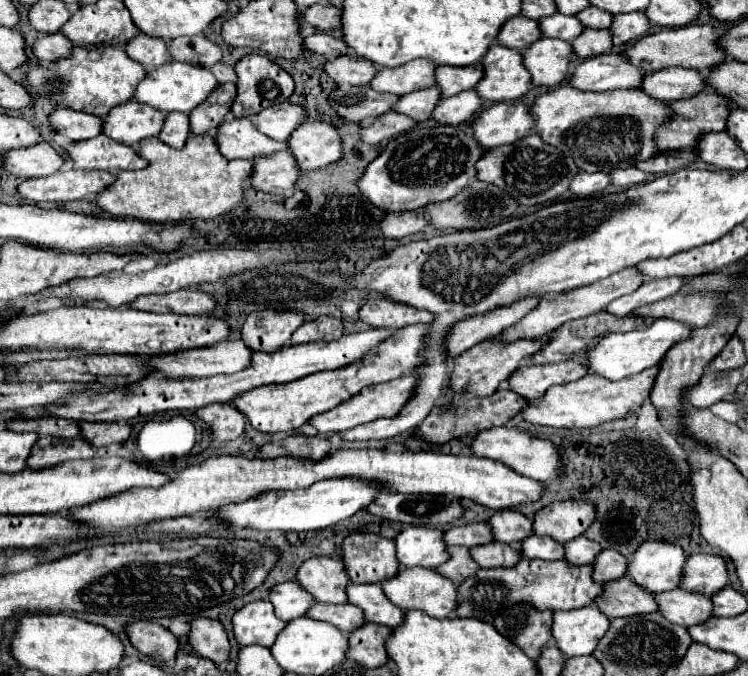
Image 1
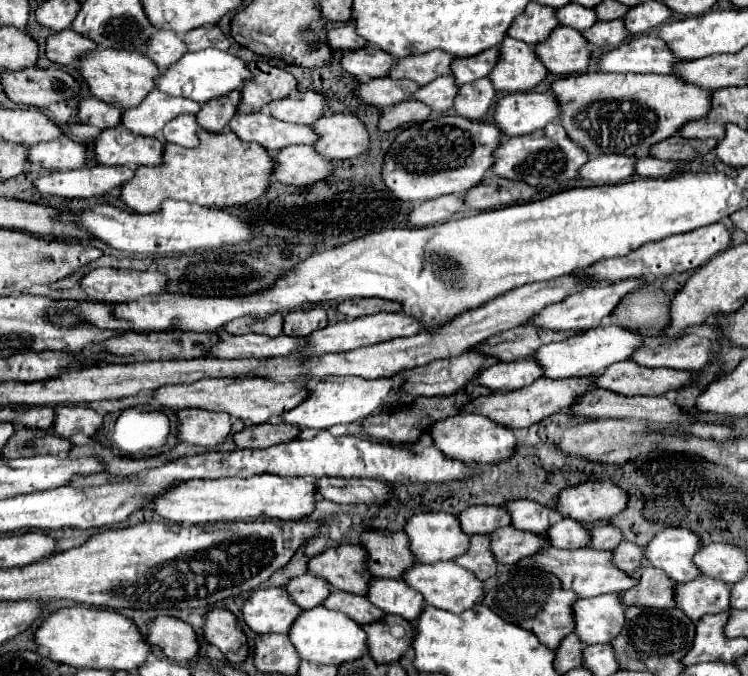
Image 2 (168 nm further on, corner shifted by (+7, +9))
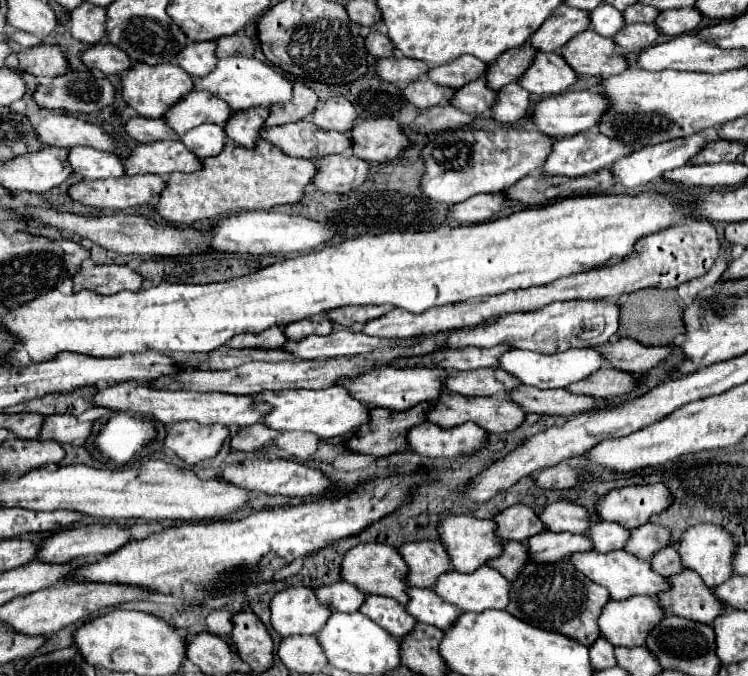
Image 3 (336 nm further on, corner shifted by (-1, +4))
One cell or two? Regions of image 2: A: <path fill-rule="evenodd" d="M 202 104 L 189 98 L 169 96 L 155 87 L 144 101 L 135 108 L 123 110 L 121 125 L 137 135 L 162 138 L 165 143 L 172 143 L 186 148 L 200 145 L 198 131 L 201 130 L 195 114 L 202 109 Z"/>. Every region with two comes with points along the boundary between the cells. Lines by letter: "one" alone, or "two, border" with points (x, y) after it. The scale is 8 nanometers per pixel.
A: two, border (194, 115), (191, 113), (176, 115), (162, 128), (160, 132), (161, 137)

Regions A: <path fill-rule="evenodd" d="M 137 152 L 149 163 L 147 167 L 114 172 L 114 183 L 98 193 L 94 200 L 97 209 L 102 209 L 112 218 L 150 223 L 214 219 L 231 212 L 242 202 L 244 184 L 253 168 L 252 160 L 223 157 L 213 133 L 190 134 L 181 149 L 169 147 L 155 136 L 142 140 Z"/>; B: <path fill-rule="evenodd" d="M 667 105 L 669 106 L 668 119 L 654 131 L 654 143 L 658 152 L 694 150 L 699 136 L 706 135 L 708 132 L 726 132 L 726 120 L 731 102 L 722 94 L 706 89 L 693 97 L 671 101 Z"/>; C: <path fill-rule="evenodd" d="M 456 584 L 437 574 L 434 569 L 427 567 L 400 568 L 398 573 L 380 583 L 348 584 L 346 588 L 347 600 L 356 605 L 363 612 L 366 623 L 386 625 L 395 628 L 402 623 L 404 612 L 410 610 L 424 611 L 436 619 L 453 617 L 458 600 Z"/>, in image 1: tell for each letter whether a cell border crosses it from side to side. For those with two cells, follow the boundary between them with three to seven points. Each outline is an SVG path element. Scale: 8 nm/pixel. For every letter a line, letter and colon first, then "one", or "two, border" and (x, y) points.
A: one
B: one
C: two, border (380, 583), (382, 592), (404, 611)

